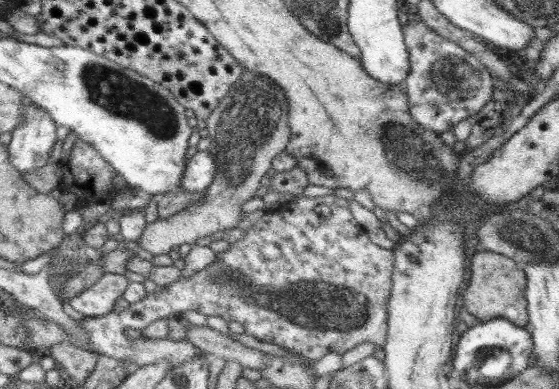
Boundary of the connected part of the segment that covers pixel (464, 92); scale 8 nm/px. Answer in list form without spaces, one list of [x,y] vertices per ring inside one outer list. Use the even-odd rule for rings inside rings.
[[[418,16],[407,23],[403,31],[410,70],[400,86],[407,94],[411,119],[419,127],[437,135],[453,131],[455,125],[477,113],[491,99],[494,82],[492,74],[479,58],[440,37]]]

